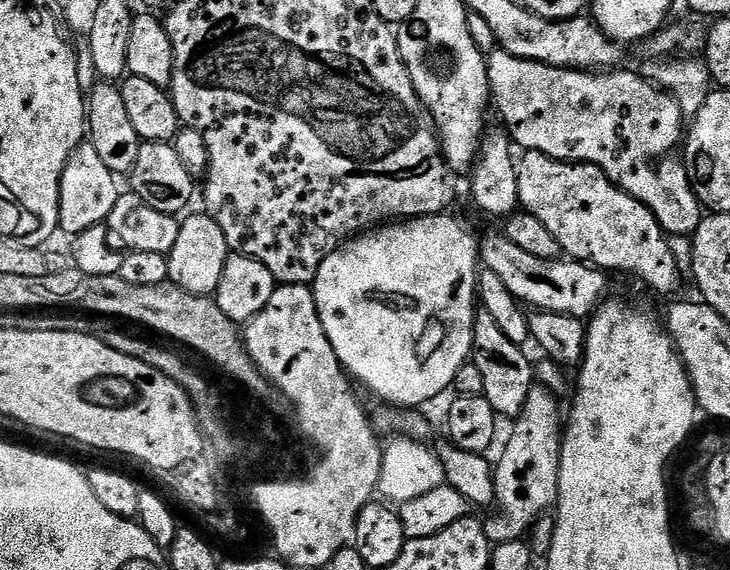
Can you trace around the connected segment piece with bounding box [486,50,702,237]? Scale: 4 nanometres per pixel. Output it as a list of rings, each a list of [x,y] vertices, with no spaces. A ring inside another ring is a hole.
[[[493,50],[487,53],[488,62],[488,86],[490,89],[490,100],[500,111],[500,116],[504,119],[507,135],[510,137],[511,143],[517,149],[524,152],[541,152],[543,156],[548,156],[552,160],[562,160],[565,162],[583,162],[585,164],[593,164],[595,168],[601,168],[608,179],[620,188],[626,194],[630,194],[638,202],[642,202],[654,214],[654,218],[660,227],[664,229],[669,237],[686,236],[691,237],[695,233],[696,228],[700,225],[702,219],[702,205],[696,192],[692,189],[692,179],[688,176],[687,167],[679,159],[676,160],[660,160],[663,156],[668,156],[677,148],[682,140],[682,128],[680,132],[680,122],[682,115],[676,100],[668,92],[661,90],[652,81],[644,78],[639,71],[636,72],[620,72],[621,70],[581,70],[578,68],[559,68],[558,66],[550,66],[542,62],[534,62],[526,58],[518,58],[509,52],[501,52]]]

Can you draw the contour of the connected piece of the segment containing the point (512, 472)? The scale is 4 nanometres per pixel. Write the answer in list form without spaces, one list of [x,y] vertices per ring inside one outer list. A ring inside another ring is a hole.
[[[534,384],[523,409],[513,421],[512,432],[497,459],[493,472],[497,503],[502,512],[485,521],[485,532],[493,545],[523,539],[536,516],[559,500],[560,441],[562,439],[562,412],[560,416],[557,395],[541,384]]]

